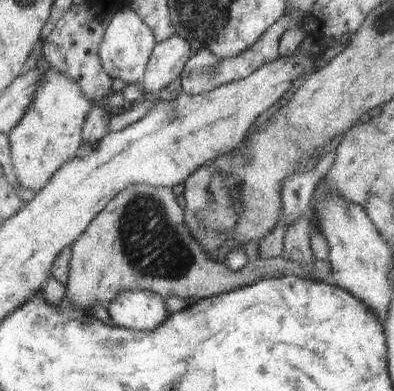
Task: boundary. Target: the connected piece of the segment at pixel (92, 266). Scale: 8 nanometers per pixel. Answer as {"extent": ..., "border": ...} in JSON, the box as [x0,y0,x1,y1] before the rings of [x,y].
{"extent":[66,184,333,312],"border":[[[136,184],[126,187],[124,191],[120,191],[116,197],[100,211],[99,215],[96,215],[96,218],[88,225],[88,228],[74,241],[71,246],[71,259],[70,259],[70,269],[69,269],[69,279],[68,284],[66,285],[66,299],[74,305],[80,305],[80,309],[88,309],[89,312],[92,312],[92,305],[98,303],[98,305],[104,305],[108,309],[108,303],[114,301],[114,297],[118,297],[118,293],[122,291],[134,291],[134,290],[144,290],[156,295],[160,295],[164,300],[170,299],[170,297],[178,297],[189,302],[202,300],[211,296],[216,296],[225,292],[230,292],[234,289],[253,285],[261,280],[266,280],[269,278],[280,278],[286,275],[294,275],[295,277],[309,278],[312,280],[318,280],[324,284],[333,284],[331,277],[331,265],[327,261],[318,261],[314,259],[310,265],[304,265],[302,263],[294,263],[294,261],[286,261],[282,257],[276,257],[276,259],[270,259],[270,257],[258,257],[254,262],[248,262],[240,271],[232,271],[227,267],[226,264],[221,261],[210,260],[207,258],[207,255],[204,253],[202,246],[188,231],[187,225],[184,222],[183,210],[180,208],[180,205],[176,202],[176,196],[170,188],[164,187],[152,187],[146,184]]]}

